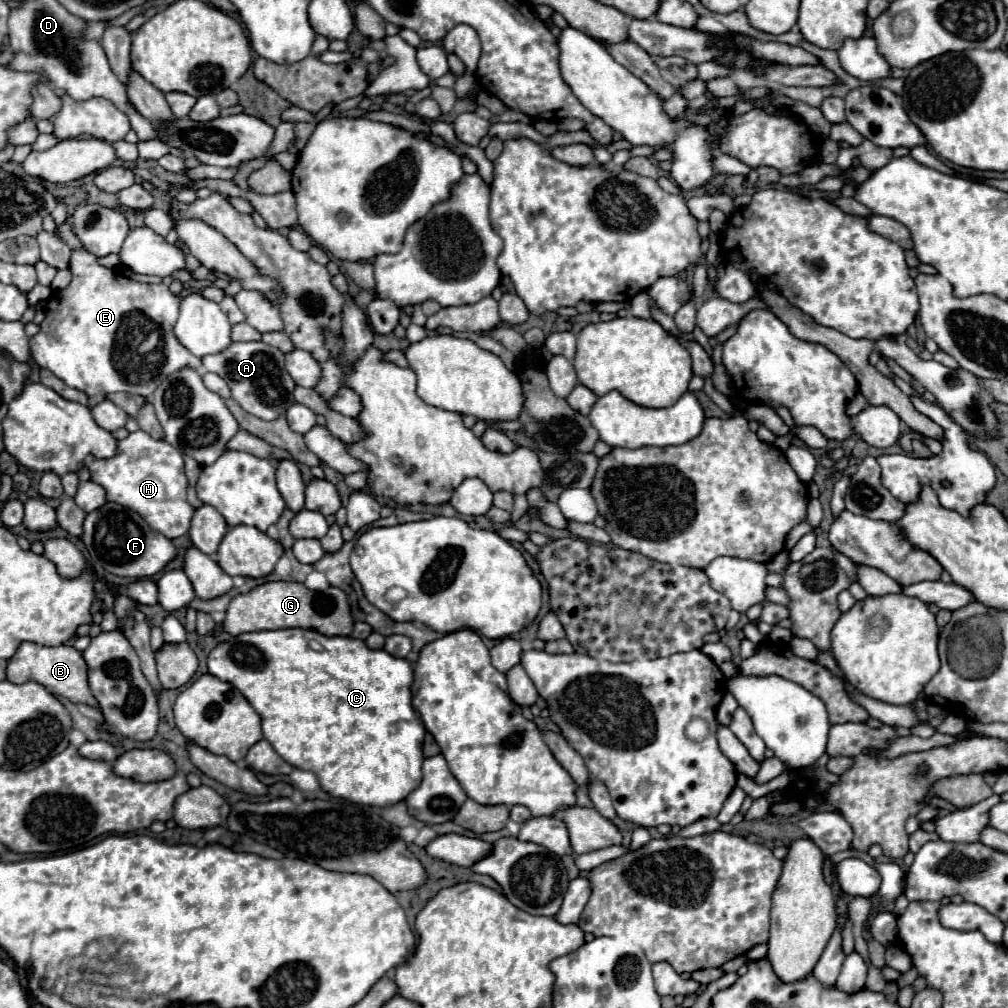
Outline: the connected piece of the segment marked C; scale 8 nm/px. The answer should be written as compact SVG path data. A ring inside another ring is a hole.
M285 628L251 632L217 644L207 656L209 674L239 688L263 720L263 738L291 766L313 772L333 798L355 804L391 806L409 796L421 782L423 736L421 716L411 704L413 668L383 650L371 650L351 636L323 636L315 630Z

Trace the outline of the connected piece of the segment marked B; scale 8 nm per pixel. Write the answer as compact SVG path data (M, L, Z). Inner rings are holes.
M23 642L17 648L15 656L7 662L7 680L15 682L15 684L33 680L33 682L43 684L51 694L65 696L67 700L71 700L75 704L89 704L93 708L99 708L99 704L95 704L95 698L91 696L91 690L87 684L87 664L83 660L83 654L69 644L51 648L51 646L41 646L35 642Z

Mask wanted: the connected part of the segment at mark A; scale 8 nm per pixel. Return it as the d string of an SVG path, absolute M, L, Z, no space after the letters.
M233 342L227 350L219 354L203 356L201 364L203 370L219 374L229 384L231 396L239 402L245 412L261 420L275 420L277 416L283 416L287 408L295 402L295 382L285 370L285 354L265 342Z

